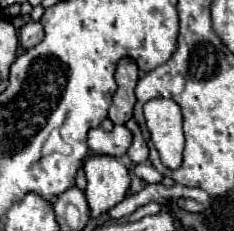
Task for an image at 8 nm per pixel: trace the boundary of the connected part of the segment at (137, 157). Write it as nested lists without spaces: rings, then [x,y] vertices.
[[[132,123],[132,133],[134,133],[134,143],[128,149],[128,157],[132,163],[146,163],[148,161],[148,145],[140,133],[140,127]]]

